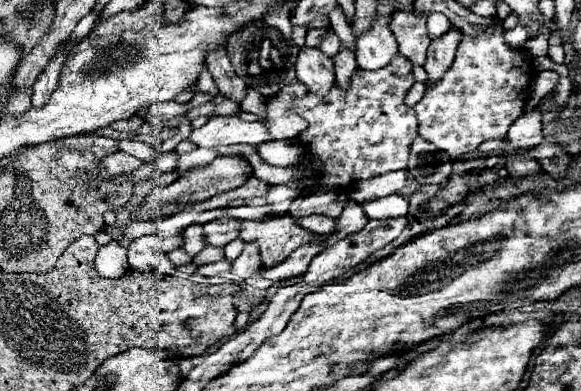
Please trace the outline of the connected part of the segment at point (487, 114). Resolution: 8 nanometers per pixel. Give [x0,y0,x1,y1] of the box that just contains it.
[414,21,536,161]

